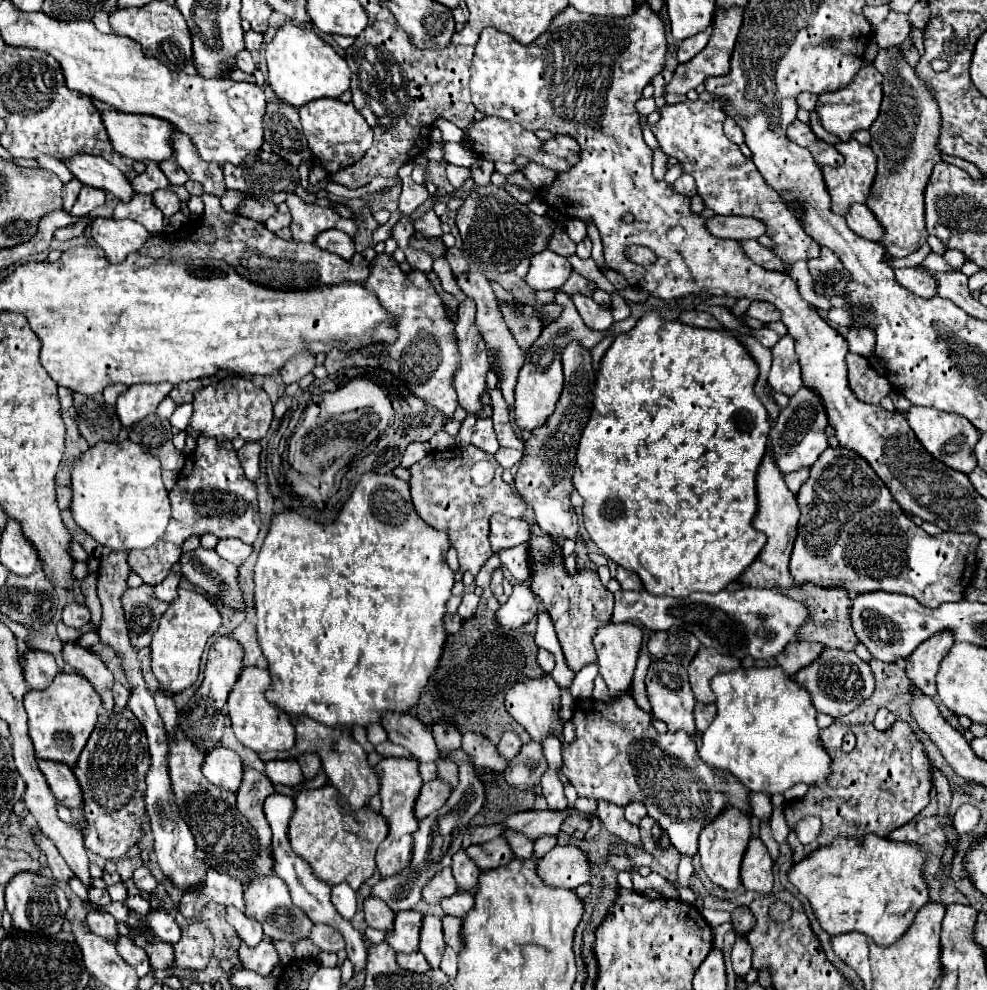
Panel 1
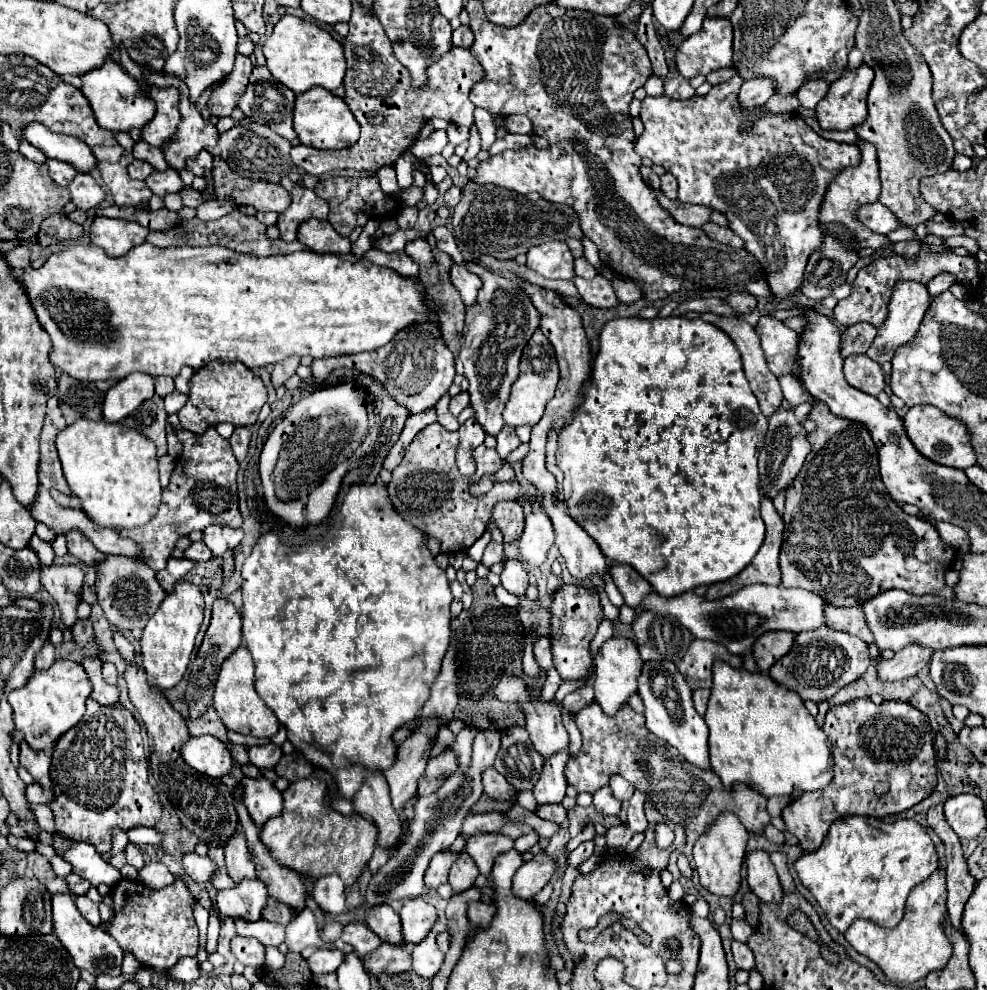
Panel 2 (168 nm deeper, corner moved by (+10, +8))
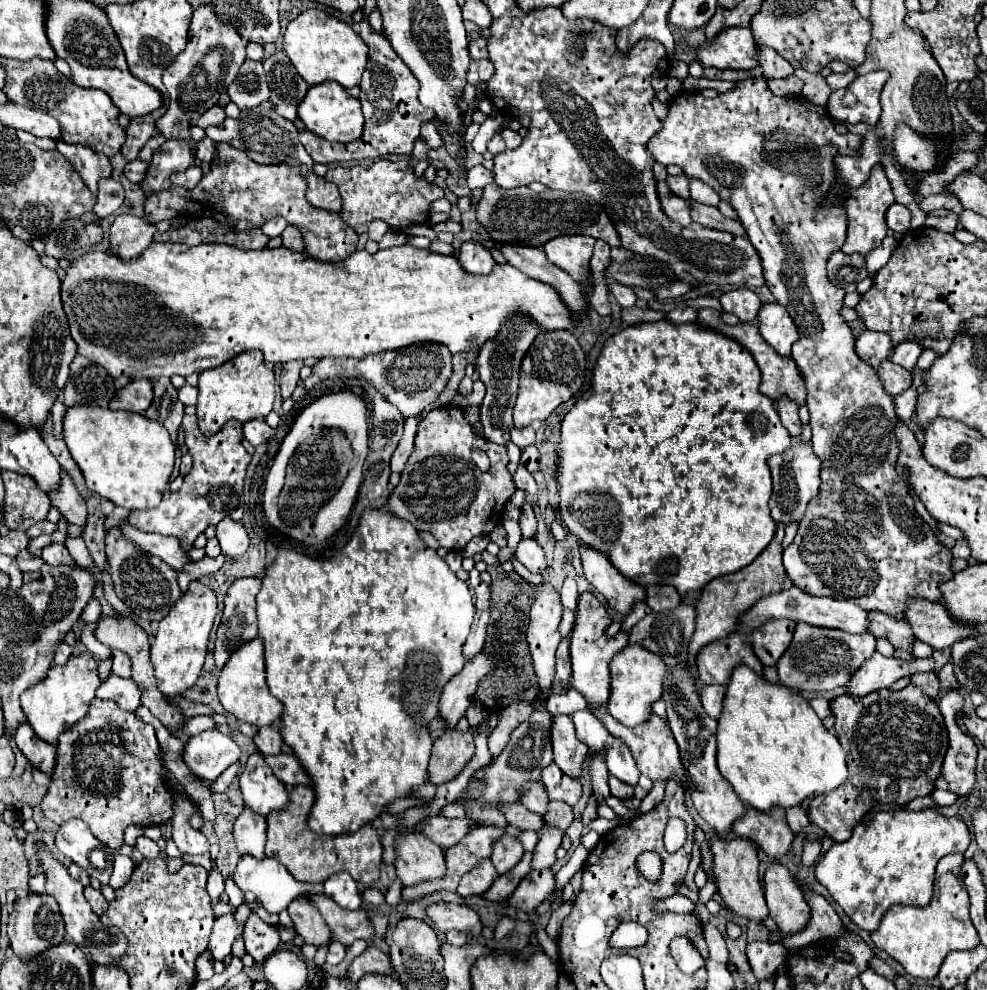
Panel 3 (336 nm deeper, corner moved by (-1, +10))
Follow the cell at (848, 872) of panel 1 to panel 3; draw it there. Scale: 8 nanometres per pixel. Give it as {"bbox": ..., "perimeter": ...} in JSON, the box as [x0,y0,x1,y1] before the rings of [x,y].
{"bbox":[815,810,971,930],"perimeter":[[[897,810],[877,812],[871,820],[853,828],[853,836],[843,844],[833,844],[815,866],[815,878],[829,890],[831,898],[845,910],[845,914],[863,930],[875,930],[889,906],[927,906],[933,896],[933,880],[937,862],[953,852],[965,852],[971,834],[961,818],[943,818],[929,810]]]}

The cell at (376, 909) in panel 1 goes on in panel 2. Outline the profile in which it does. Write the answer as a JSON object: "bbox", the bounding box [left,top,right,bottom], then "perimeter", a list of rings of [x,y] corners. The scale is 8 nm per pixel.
{"bbox":[366,904,404,946],"perimeter":[[[388,904],[374,906],[366,920],[368,928],[382,940],[394,946],[404,944],[404,934],[400,932],[400,916]]]}

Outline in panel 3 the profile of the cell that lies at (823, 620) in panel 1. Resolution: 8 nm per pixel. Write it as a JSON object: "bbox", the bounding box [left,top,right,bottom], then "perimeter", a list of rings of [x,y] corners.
{"bbox":[867,610,913,652],"perimeter":[[[871,610],[867,612],[867,630],[877,636],[877,638],[887,638],[895,648],[901,648],[905,652],[911,652],[911,642],[913,642],[913,634],[911,628],[907,626],[907,622],[883,614],[879,610]]]}

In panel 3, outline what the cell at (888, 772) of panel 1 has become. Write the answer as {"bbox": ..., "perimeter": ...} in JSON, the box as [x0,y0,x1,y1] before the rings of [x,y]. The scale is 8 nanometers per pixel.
{"bbox":[807,686,947,842],"perimeter":[[[907,686],[899,692],[877,690],[867,696],[839,696],[831,702],[831,714],[835,716],[835,730],[849,760],[849,778],[845,786],[817,796],[807,810],[809,822],[819,826],[831,840],[845,842],[851,838],[855,824],[873,810],[877,804],[907,806],[919,796],[929,796],[935,790],[935,780],[941,776],[941,764],[947,752],[947,730],[937,704],[915,686]]]}

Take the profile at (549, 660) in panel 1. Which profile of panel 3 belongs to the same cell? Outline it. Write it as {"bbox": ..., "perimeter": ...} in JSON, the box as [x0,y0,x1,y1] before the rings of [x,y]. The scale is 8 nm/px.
{"bbox":[553,638,571,692],"perimeter":[[[563,638],[559,648],[557,648],[557,674],[555,674],[555,682],[553,688],[555,692],[561,692],[563,686],[569,686],[569,678],[571,678],[571,660],[569,660],[569,638]]]}

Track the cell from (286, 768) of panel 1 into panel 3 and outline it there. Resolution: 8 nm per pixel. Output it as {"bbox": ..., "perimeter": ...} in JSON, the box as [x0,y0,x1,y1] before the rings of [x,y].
{"bbox":[253,726,283,756],"perimeter":[[[265,726],[259,730],[259,734],[253,738],[255,746],[259,748],[259,752],[263,754],[271,754],[271,756],[277,756],[281,754],[281,746],[283,746],[283,738],[279,734],[277,728],[273,726]]]}

